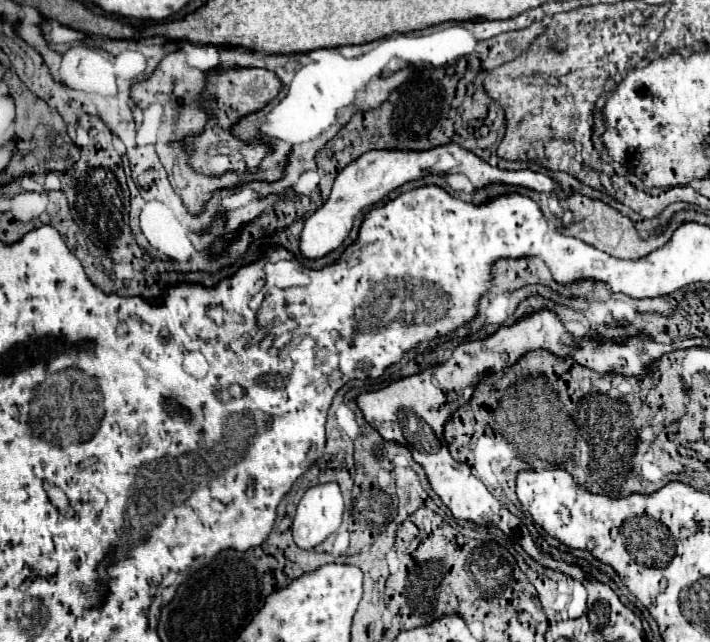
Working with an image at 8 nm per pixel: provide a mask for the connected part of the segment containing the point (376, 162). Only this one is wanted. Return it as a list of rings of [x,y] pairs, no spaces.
[[[453,143],[439,145],[437,149],[429,149],[425,153],[369,151],[369,153],[361,155],[357,161],[353,161],[353,165],[347,165],[337,175],[337,181],[331,189],[327,203],[317,213],[307,217],[303,233],[301,233],[301,241],[299,241],[301,255],[307,259],[321,259],[321,257],[333,253],[335,249],[339,249],[345,243],[345,239],[349,237],[349,233],[353,229],[355,217],[363,209],[385,199],[397,187],[401,187],[409,181],[417,181],[417,179],[425,177],[427,173],[439,173],[439,175],[463,173],[471,179],[475,189],[483,189],[483,187],[493,185],[493,183],[507,183],[507,185],[515,185],[515,187],[541,191],[541,193],[551,193],[555,187],[555,181],[549,175],[533,173],[533,171],[501,171],[499,167],[491,167],[489,163],[481,161],[477,155],[473,155],[473,153],[461,149],[459,145],[453,145]]]

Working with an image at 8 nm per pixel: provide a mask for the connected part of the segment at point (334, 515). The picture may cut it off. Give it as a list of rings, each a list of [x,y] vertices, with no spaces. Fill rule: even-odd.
[[[325,483],[307,489],[293,519],[293,539],[297,547],[313,549],[323,543],[339,529],[341,515],[343,495],[337,483]]]

